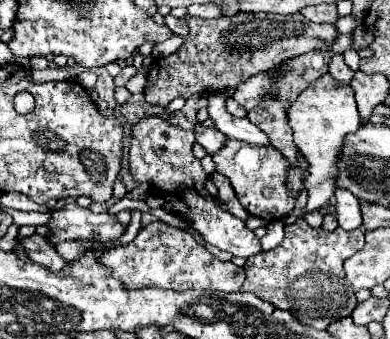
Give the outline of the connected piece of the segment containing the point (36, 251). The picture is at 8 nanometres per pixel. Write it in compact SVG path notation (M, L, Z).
M33 233L31 237L17 237L17 243L25 249L31 261L39 265L47 265L47 269L63 269L63 265L67 265L67 261L57 255L55 247L49 243L45 235Z

